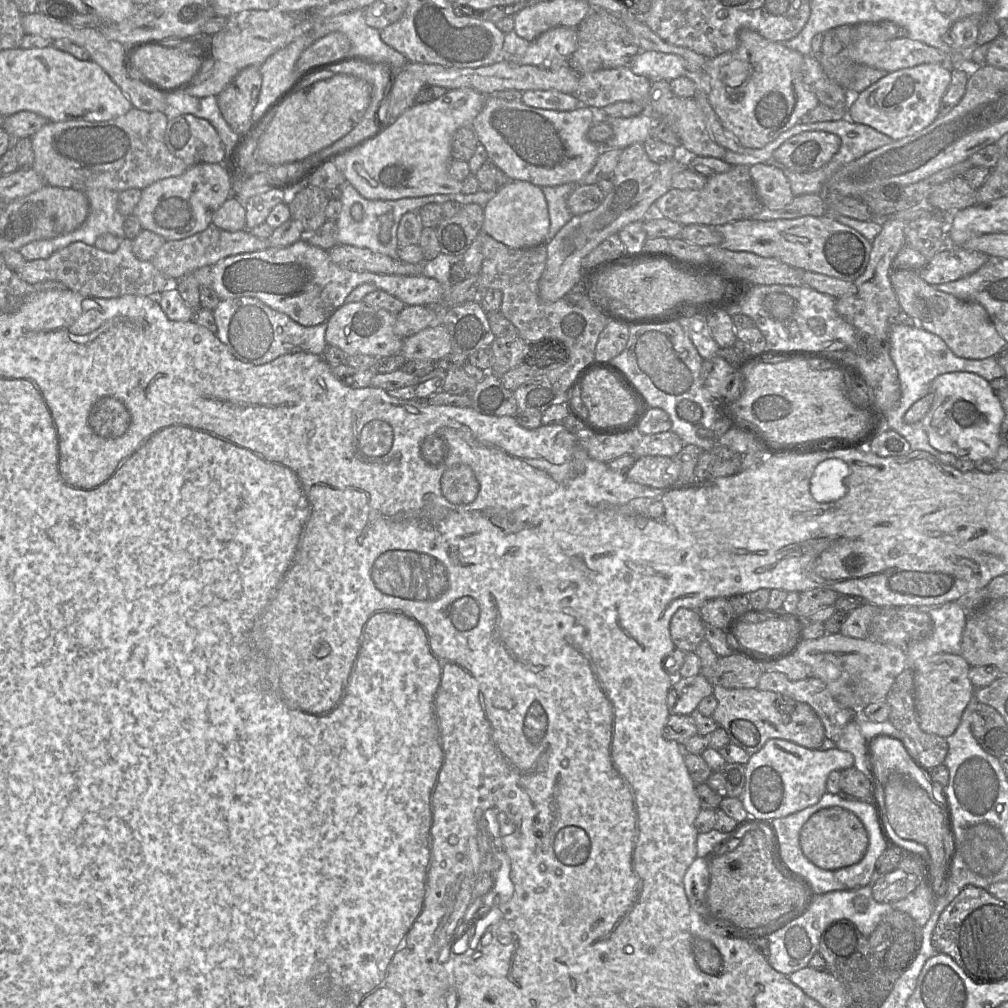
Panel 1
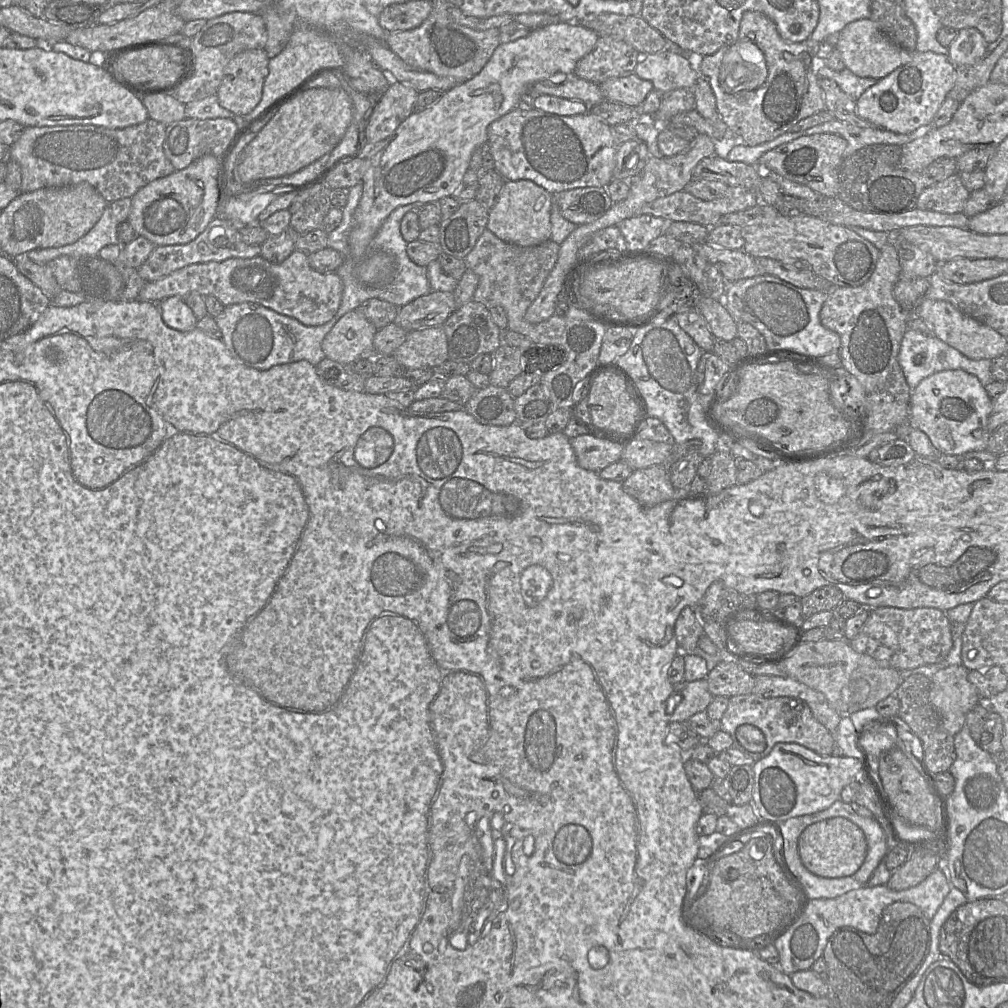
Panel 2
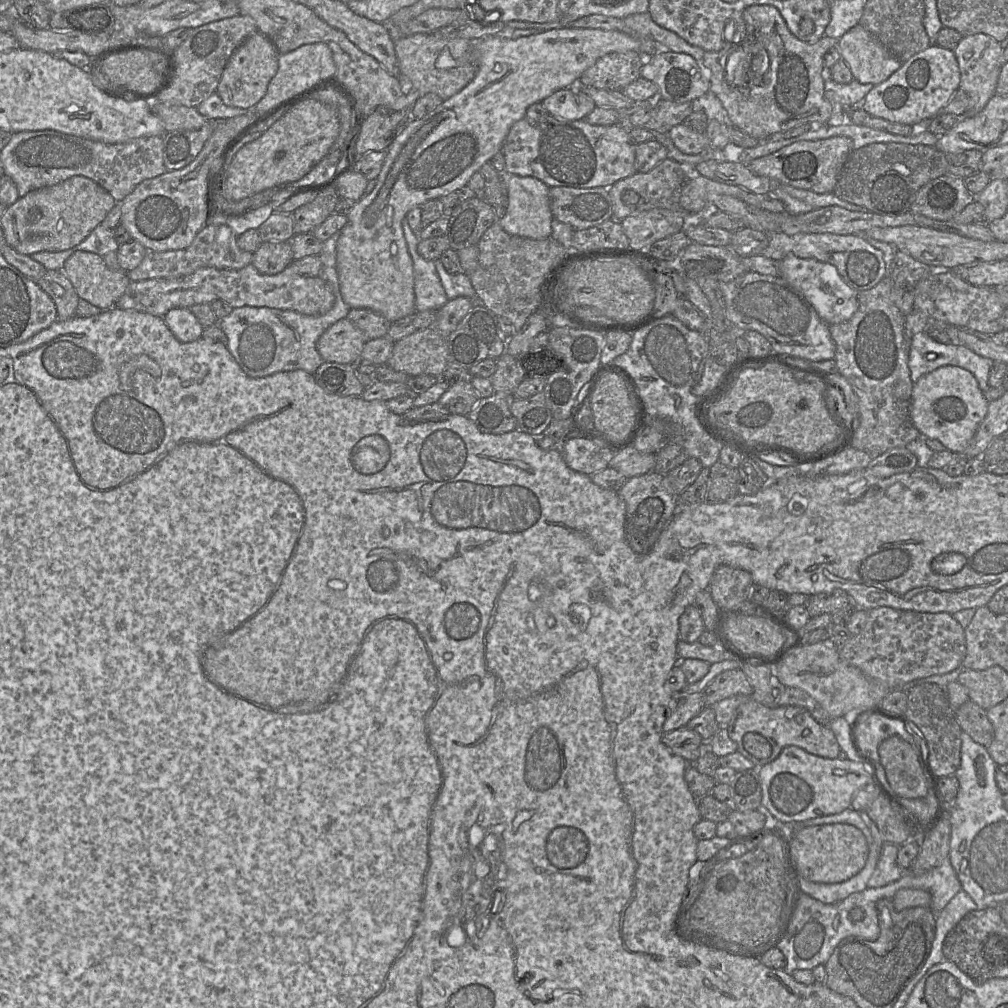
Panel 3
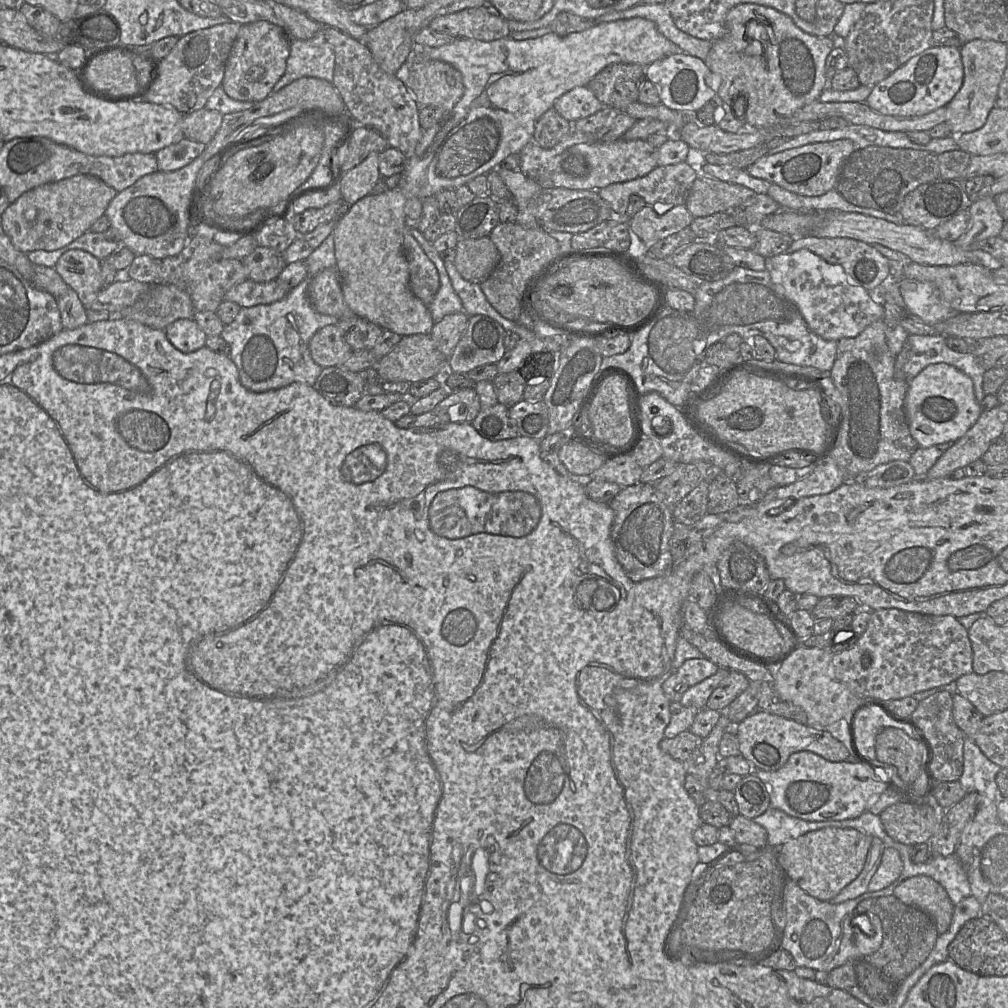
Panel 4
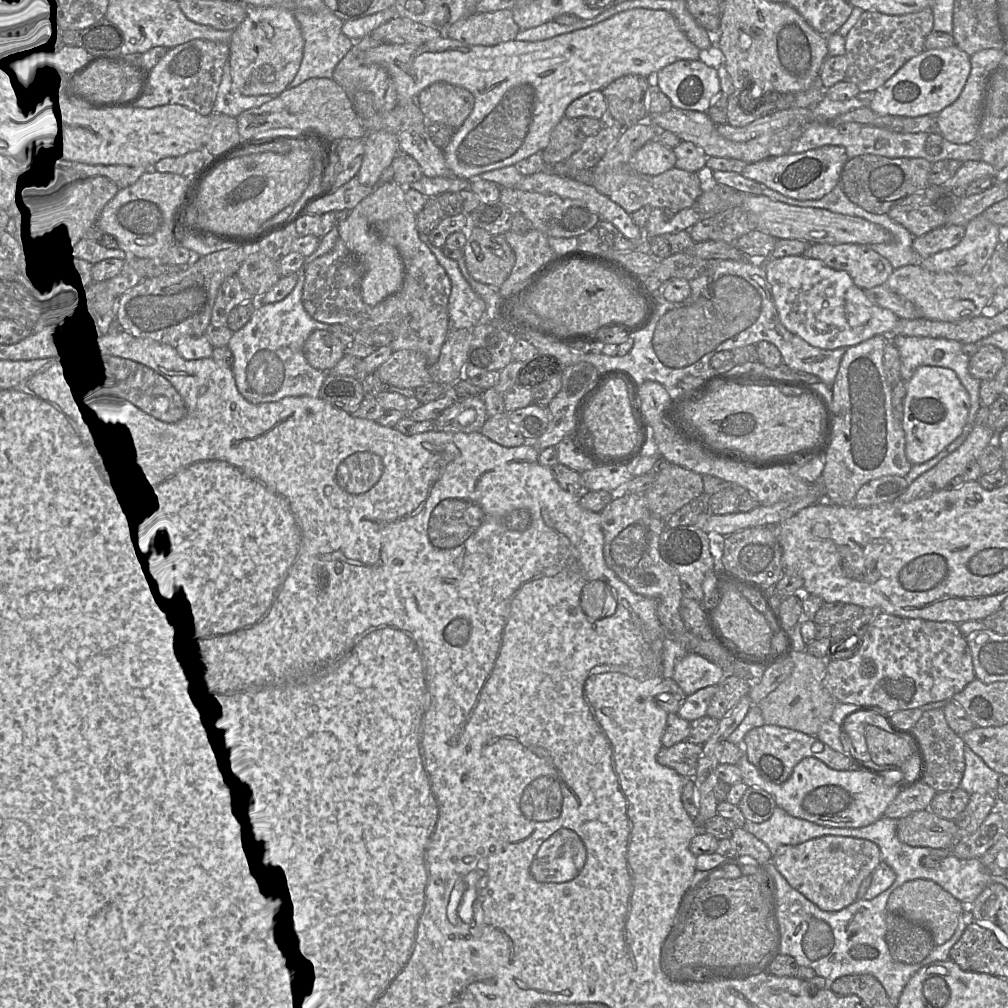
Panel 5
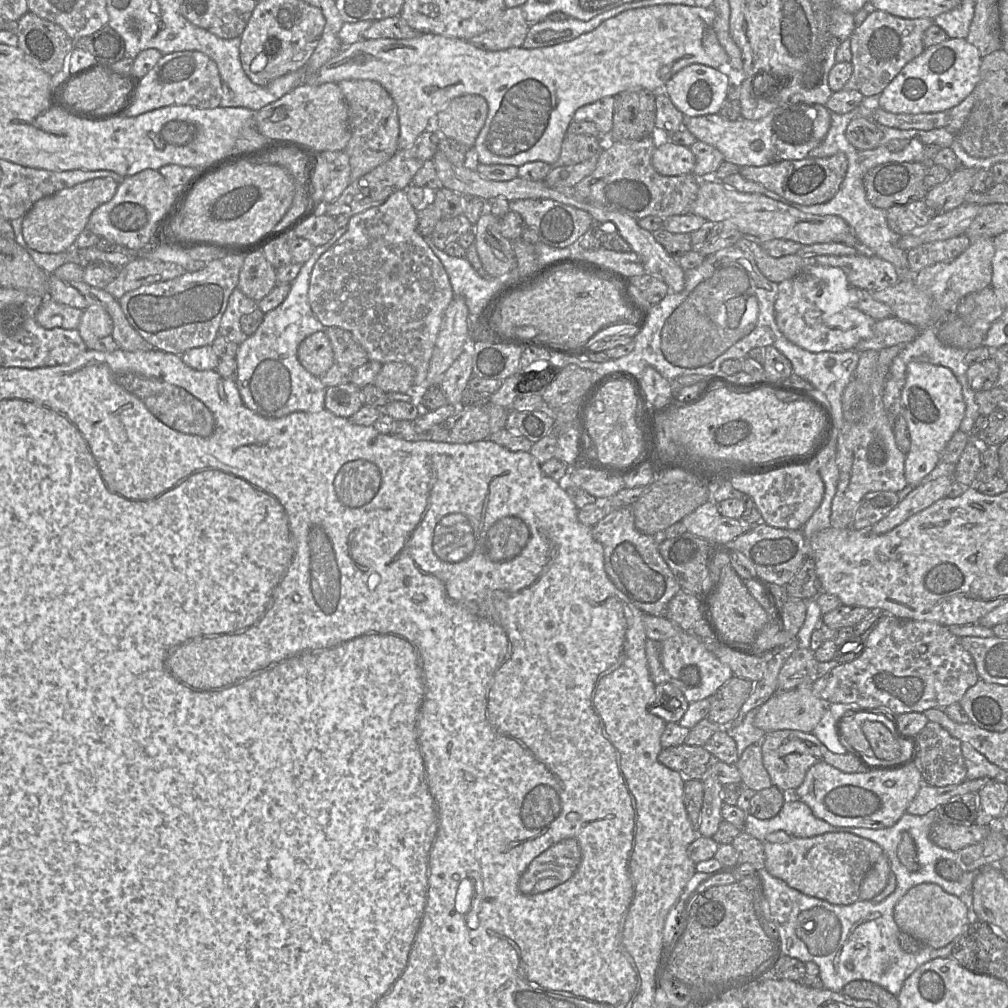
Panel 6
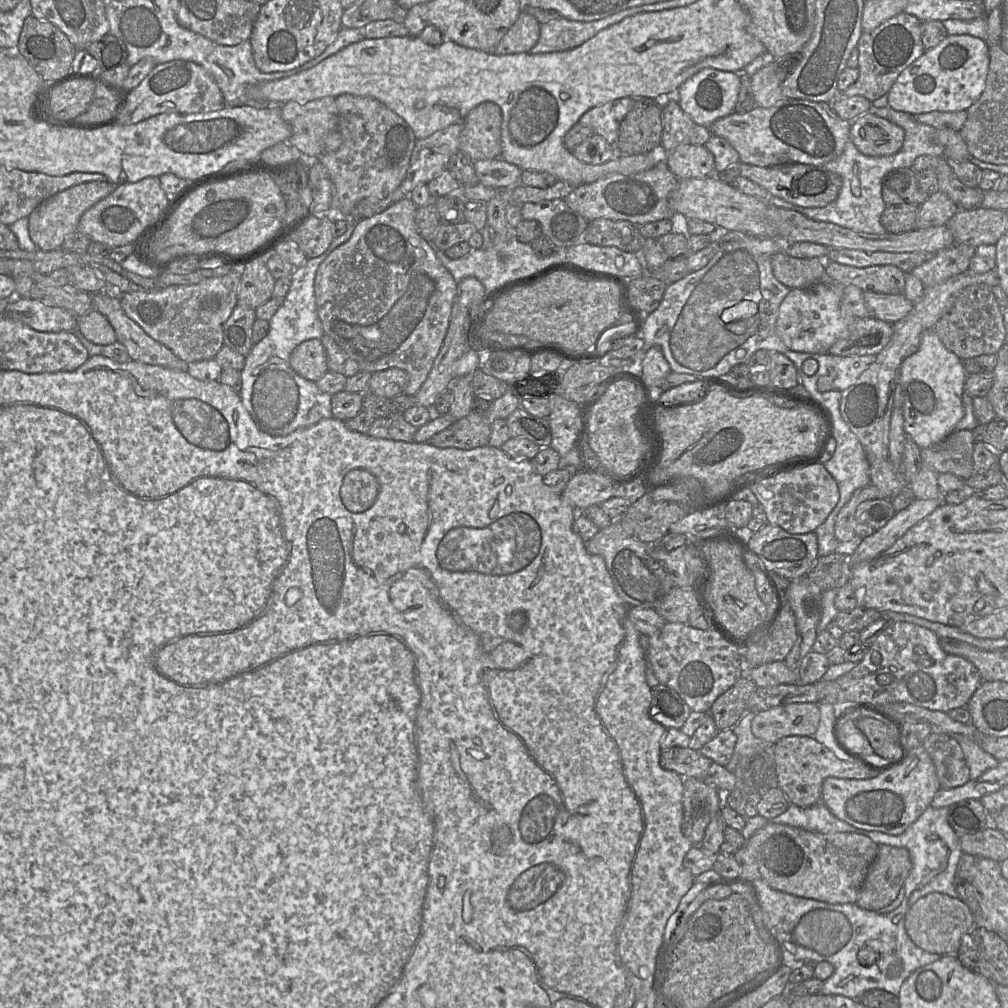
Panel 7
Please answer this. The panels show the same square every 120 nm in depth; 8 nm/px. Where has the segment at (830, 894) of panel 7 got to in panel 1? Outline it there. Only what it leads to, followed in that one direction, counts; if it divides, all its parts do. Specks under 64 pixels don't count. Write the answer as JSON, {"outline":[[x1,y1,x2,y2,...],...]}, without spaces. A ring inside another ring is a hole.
{"outline":[[840,806,822,808,811,815,800,831,803,854,816,866,835,871,858,863,868,848,868,834,859,818]]}

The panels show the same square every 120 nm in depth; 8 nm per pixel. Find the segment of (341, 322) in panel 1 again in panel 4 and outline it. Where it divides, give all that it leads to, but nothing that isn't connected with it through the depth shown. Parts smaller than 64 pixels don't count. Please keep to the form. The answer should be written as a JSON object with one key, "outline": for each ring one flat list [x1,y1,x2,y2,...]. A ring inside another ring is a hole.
{"outline":[[336,324,318,330,309,342,309,350,314,362,322,368,341,366,353,352]]}

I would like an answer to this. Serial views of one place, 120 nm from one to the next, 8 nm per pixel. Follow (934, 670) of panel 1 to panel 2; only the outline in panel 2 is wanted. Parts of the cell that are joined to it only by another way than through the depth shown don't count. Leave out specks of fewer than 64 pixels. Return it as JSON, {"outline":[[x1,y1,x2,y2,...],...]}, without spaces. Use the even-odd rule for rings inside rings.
{"outline":[[963,664,952,665,931,678,930,701,953,736,962,729,968,711,980,699,976,687,968,680,968,672]]}

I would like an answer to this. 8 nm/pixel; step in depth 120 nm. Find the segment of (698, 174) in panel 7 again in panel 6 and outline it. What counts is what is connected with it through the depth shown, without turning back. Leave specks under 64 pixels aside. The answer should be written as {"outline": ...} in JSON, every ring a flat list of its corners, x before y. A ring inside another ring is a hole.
{"outline":[[667,141,654,150,652,165,663,176,692,174,695,167,695,156,690,147]]}

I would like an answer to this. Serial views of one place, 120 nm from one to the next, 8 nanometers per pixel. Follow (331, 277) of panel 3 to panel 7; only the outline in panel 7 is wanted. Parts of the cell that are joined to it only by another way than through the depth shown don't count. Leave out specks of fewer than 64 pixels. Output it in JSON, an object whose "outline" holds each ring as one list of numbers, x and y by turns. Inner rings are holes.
{"outline":[[350,221,350,225,344,234,335,237,327,250,320,256,308,258,307,262,295,268,291,274,291,286,285,298,282,300,277,312,269,322,269,332,260,342,253,345,249,354,245,357,245,365,240,371,242,386,239,392,242,404,248,411,258,429,271,436,287,436,298,429,310,427,319,421,332,417,331,395,321,391,316,382,307,380,298,375,290,366,292,351,302,342,309,339,321,339,324,331,318,317,316,300,314,295,314,281,320,264,338,246,345,243,352,236,357,221]]}

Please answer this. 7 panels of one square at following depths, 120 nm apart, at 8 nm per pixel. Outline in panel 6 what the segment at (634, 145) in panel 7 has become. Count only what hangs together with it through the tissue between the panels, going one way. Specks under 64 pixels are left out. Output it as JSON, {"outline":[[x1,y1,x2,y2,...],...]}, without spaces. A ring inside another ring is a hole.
{"outline":[[632,89,613,97,613,126,607,141,639,140,655,131,655,91]]}

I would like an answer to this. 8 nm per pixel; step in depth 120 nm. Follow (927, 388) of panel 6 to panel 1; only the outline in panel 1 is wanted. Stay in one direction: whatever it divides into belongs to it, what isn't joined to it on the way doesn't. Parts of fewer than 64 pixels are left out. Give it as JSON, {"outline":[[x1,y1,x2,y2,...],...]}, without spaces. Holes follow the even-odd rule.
{"outline":[[951,372,937,376,930,385,933,403,922,419,930,445,957,458,992,460,1001,445,1000,427,1005,416,1001,400,984,378,970,372]]}

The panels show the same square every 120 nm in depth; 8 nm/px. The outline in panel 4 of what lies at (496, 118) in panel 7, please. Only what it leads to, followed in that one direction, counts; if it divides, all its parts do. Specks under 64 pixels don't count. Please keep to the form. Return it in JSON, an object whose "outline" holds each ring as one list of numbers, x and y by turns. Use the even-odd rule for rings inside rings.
{"outline":[[412,49,396,73,420,106,441,107,451,112,464,94,461,73,452,65,424,58]]}

